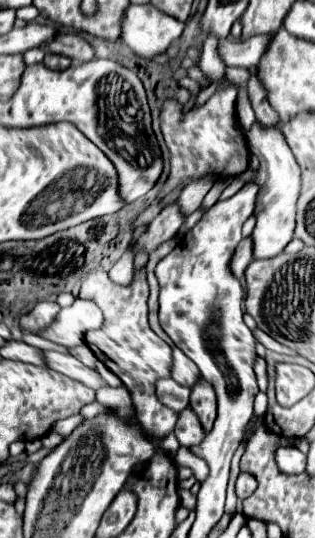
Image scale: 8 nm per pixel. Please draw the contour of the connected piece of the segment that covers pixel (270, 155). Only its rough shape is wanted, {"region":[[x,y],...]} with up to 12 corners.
{"region":[[279,126],[245,134],[259,158],[253,256],[293,240],[299,166]]}

